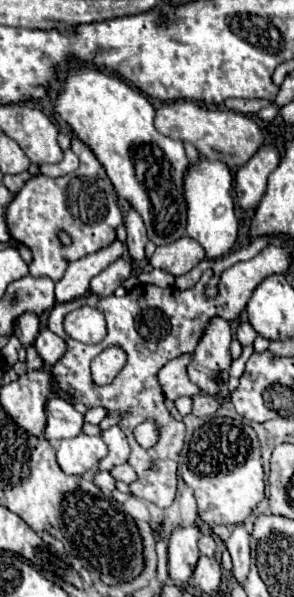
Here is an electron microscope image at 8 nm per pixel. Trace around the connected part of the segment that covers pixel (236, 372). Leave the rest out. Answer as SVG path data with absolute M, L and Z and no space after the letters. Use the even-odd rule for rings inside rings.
M246 346L246 348L243 348L242 355L238 359L233 360L229 370L229 376L231 378L239 379L242 376L245 370L245 364L248 358L252 356L252 352L254 352L252 346Z

